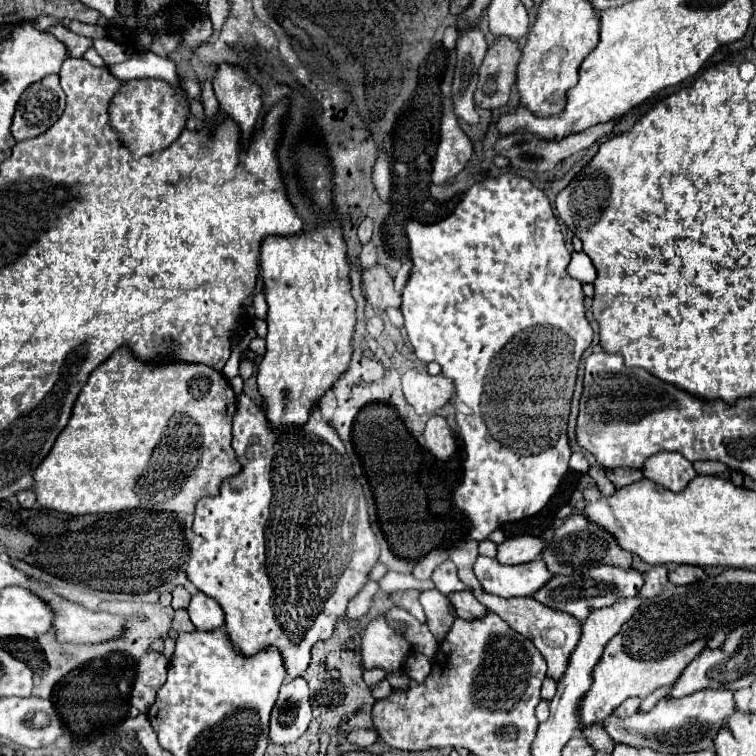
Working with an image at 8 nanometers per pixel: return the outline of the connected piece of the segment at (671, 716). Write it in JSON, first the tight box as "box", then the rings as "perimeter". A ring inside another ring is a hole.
{"box":[605,689,737,753],"perimeter":[[[705,689],[681,697],[677,701],[661,699],[649,713],[637,711],[627,719],[607,717],[605,729],[615,743],[627,743],[631,747],[651,747],[661,753],[691,753],[713,749],[713,739],[727,725],[729,715],[737,711],[733,691],[727,689]]]}

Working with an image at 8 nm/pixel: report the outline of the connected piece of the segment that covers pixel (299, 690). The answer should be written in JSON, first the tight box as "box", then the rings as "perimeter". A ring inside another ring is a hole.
{"box":[269,677,311,745],"perimeter":[[[303,677],[287,679],[271,711],[269,741],[277,745],[295,743],[307,731],[309,721],[311,721],[311,703],[307,681]]]}

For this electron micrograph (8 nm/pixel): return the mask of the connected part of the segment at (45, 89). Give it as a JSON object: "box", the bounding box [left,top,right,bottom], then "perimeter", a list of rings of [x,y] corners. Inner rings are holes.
{"box":[11,75,65,141],"perimeter":[[[47,75],[23,91],[11,125],[13,137],[23,141],[45,133],[61,117],[63,109],[65,93],[59,85],[59,75]]]}

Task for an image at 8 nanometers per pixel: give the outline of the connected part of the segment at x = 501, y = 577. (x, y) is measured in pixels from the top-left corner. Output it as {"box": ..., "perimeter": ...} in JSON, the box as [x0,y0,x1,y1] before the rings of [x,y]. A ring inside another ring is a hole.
{"box":[475,555,553,597],"perimeter":[[[479,555],[475,561],[475,577],[487,593],[499,597],[527,597],[537,593],[553,573],[549,573],[545,561],[529,561],[521,565],[501,565],[497,559]]]}

